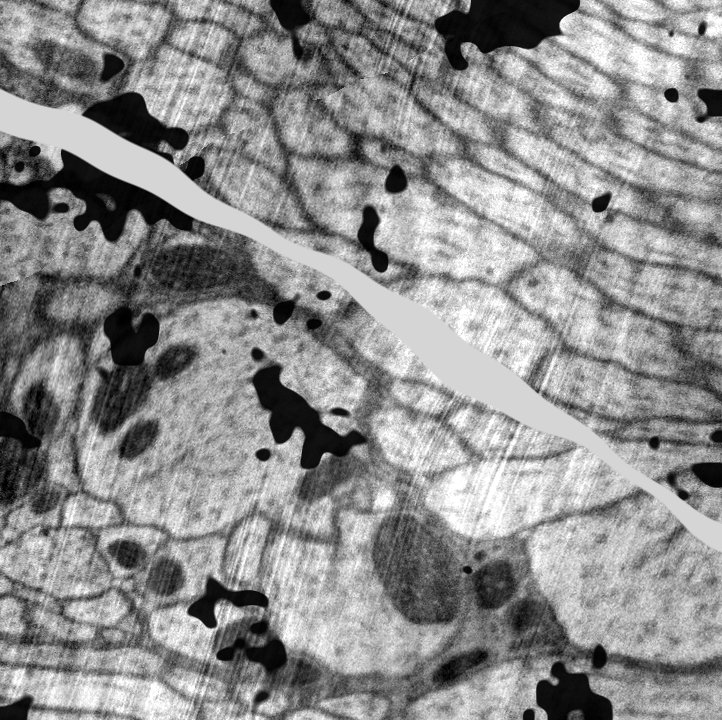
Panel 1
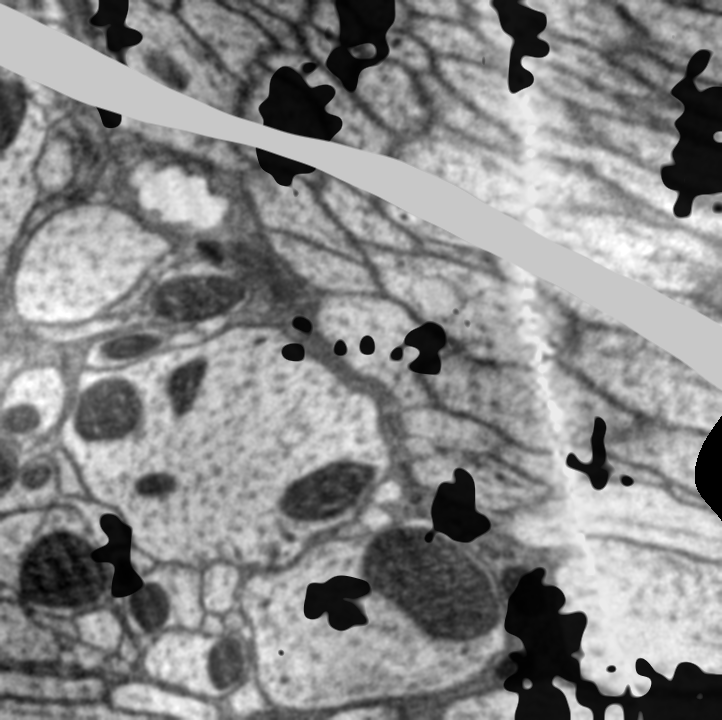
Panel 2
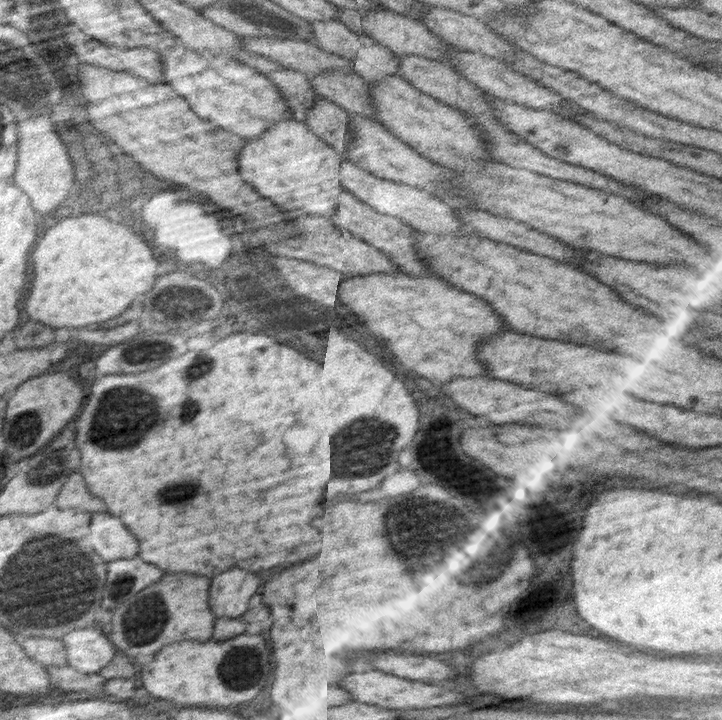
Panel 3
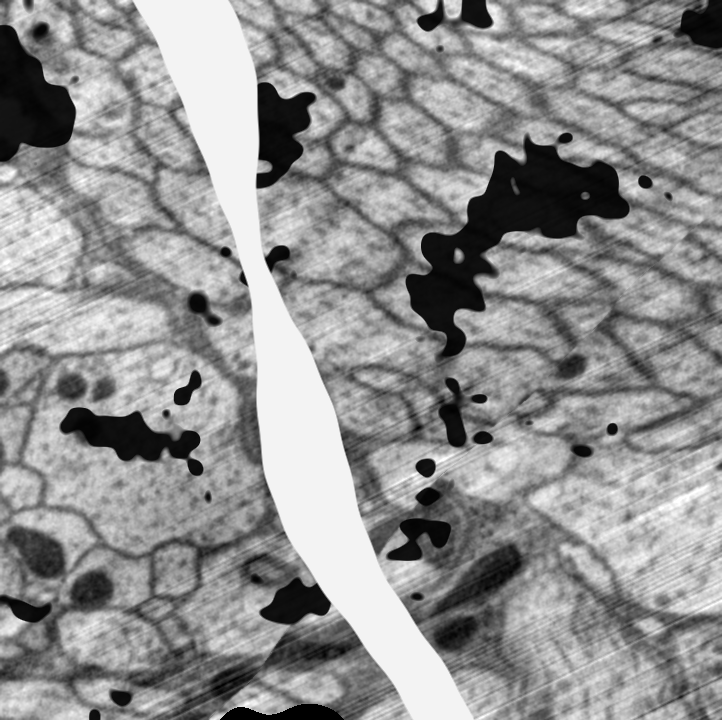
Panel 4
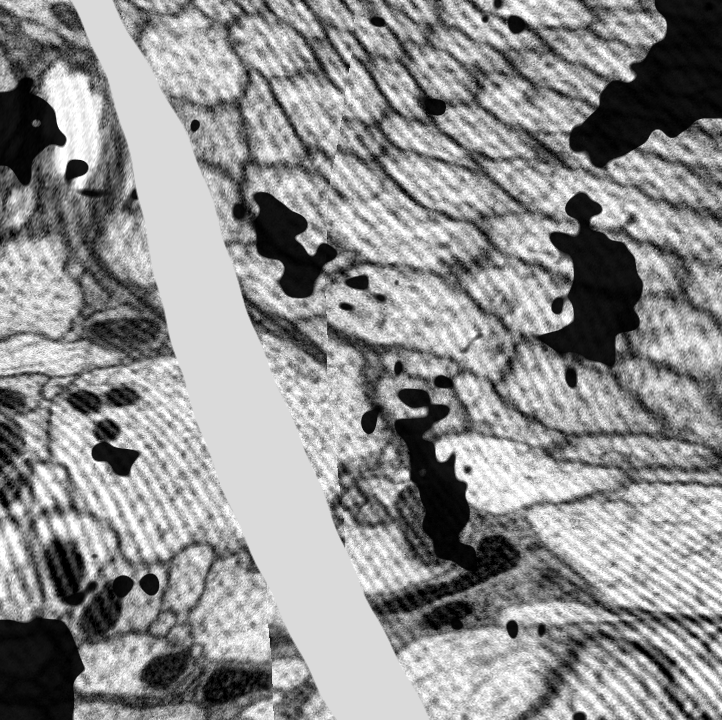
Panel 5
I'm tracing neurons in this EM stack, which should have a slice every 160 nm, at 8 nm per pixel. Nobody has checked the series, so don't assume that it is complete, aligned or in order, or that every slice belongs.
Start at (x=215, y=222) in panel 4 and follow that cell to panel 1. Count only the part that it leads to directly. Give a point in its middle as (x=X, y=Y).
(x=415, y=221)

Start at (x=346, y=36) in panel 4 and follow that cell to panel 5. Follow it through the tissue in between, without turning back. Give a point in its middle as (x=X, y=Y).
(x=398, y=23)

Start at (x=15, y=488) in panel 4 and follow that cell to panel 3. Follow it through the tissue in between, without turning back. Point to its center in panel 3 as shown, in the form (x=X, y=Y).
(x=113, y=541)

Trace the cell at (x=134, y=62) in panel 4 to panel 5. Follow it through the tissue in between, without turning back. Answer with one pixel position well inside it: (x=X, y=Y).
(x=268, y=45)

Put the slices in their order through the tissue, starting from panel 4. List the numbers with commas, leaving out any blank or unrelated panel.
4, 5, 1, 2, 3

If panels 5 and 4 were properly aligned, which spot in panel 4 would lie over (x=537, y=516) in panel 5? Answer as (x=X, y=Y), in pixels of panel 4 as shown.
(x=554, y=504)

